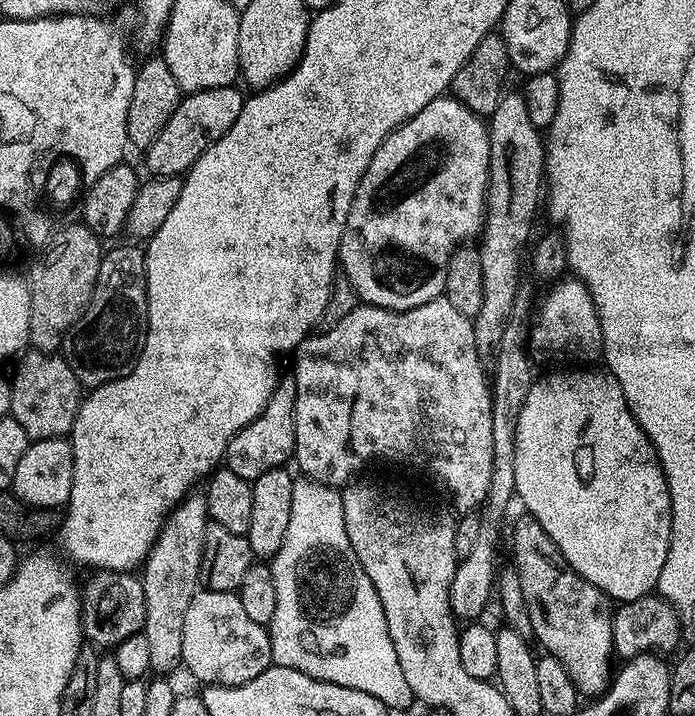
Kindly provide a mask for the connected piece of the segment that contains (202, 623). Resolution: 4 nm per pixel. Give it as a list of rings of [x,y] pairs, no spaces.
[[[198,590],[194,594],[194,598],[190,598],[190,606],[186,610],[186,622],[182,626],[182,664],[186,669],[192,671],[192,676],[196,680],[201,680],[201,685],[211,686],[213,684],[221,684],[222,686],[238,686],[250,682],[254,678],[258,678],[258,674],[262,674],[272,664],[272,651],[270,650],[270,636],[268,629],[263,624],[252,621],[247,614],[246,609],[242,607],[239,595],[236,592],[210,592],[207,590]]]

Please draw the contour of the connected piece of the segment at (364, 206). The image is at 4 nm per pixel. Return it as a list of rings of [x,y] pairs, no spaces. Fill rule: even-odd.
[[[451,94],[439,96],[430,106],[418,110],[414,118],[410,118],[401,128],[395,128],[387,138],[378,146],[372,155],[370,166],[366,174],[362,174],[362,182],[354,194],[354,202],[350,206],[350,214],[346,218],[344,233],[340,239],[339,267],[343,275],[350,278],[357,297],[364,304],[373,304],[375,308],[388,308],[391,312],[405,312],[408,308],[422,306],[422,302],[430,302],[435,296],[441,295],[448,273],[448,259],[457,247],[465,242],[472,242],[481,235],[484,227],[484,214],[486,211],[486,197],[488,194],[488,175],[490,174],[490,138],[488,125],[481,117],[475,116],[461,100]]]

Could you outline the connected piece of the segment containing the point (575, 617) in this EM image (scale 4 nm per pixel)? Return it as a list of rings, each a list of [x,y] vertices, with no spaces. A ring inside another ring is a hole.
[[[521,514],[512,524],[512,556],[514,566],[518,570],[518,578],[522,578],[522,594],[526,594],[526,606],[530,606],[530,622],[535,643],[541,644],[543,651],[549,656],[558,658],[562,666],[566,666],[566,674],[580,691],[581,697],[595,698],[605,692],[614,675],[614,653],[612,651],[612,613],[613,601],[601,588],[586,582],[566,562],[566,558],[558,550],[558,546],[542,530],[542,526],[533,516]]]

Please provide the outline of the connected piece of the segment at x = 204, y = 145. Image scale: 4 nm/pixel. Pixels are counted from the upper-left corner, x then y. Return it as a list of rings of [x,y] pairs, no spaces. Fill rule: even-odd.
[[[239,87],[215,88],[214,90],[202,90],[201,92],[189,92],[181,99],[179,106],[170,116],[170,122],[162,128],[162,134],[154,138],[154,142],[146,150],[148,156],[148,168],[151,175],[156,178],[170,176],[183,177],[189,168],[202,158],[202,154],[211,144],[221,140],[238,122],[238,114],[242,114],[245,93],[239,92]]]

